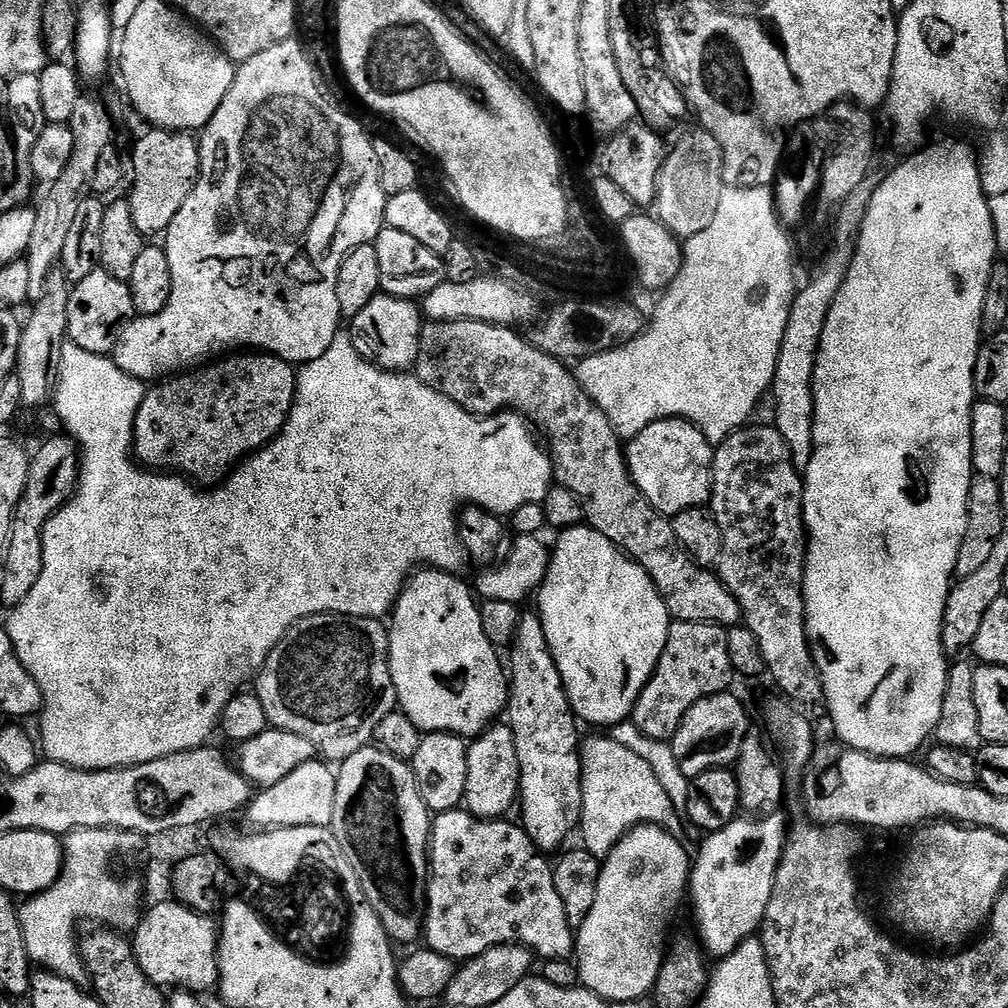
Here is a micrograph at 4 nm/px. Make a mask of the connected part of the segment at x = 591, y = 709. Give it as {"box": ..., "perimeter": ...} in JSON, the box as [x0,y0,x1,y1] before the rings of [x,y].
{"box":[538,526,670,726],"perimeter":[[[587,526],[566,528],[557,536],[560,537],[556,540],[556,548],[554,544],[554,547],[551,549],[548,573],[544,579],[544,583],[538,589],[538,597],[540,596],[538,615],[542,626],[546,630],[546,642],[550,646],[550,654],[558,666],[558,674],[562,678],[568,700],[572,703],[572,710],[576,713],[577,717],[583,723],[585,720],[588,724],[606,724],[606,726],[620,724],[631,717],[634,706],[642,694],[642,690],[648,685],[649,678],[656,672],[656,667],[660,665],[662,650],[666,650],[666,638],[668,637],[670,627],[668,608],[660,596],[660,591],[656,589],[655,582],[646,574],[646,570],[642,570],[642,566],[635,564],[630,557],[624,555],[620,549],[615,548],[606,537],[598,534],[598,530]]]}

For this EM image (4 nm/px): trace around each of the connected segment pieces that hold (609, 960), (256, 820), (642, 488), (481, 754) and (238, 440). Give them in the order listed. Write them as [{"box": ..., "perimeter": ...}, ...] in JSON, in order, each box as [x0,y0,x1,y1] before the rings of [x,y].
[{"box":[574,824,690,1006],"perimeter":[[[640,824],[636,828],[631,828],[620,840],[618,846],[603,861],[600,877],[598,878],[598,898],[594,898],[594,907],[590,909],[590,915],[587,916],[586,922],[582,922],[582,926],[575,933],[574,963],[578,971],[580,971],[580,984],[603,1000],[609,1000],[614,1006],[619,1006],[622,1002],[630,1002],[631,1000],[643,1001],[645,999],[644,995],[647,992],[649,995],[656,987],[656,979],[662,970],[666,949],[670,944],[668,927],[671,926],[672,919],[675,918],[676,911],[680,908],[680,903],[685,903],[686,889],[689,887],[690,854],[688,858],[687,850],[676,840],[679,839],[673,833],[664,828],[659,828],[656,824]]]},{"box":[246,758,337,830],"perimeter":[[[317,758],[306,762],[306,766],[298,766],[294,774],[286,774],[278,786],[257,791],[252,803],[246,809],[246,817],[256,830],[269,828],[297,828],[298,826],[314,826],[324,830],[331,825],[334,818],[334,798],[336,797],[337,773],[328,768],[323,759]]]},{"box":[626,418,714,518],"perimeter":[[[669,418],[659,420],[642,434],[638,434],[626,444],[626,459],[628,473],[638,490],[648,499],[652,508],[657,508],[663,516],[669,518],[678,515],[682,510],[705,507],[712,498],[712,458],[714,455],[713,445],[698,431],[689,420],[683,418]]]},{"box":[463,723,520,820],"perimeter":[[[493,723],[468,745],[463,807],[480,820],[498,820],[509,815],[508,811],[514,808],[519,795],[520,767],[514,734],[507,723]]]},{"box":[134,354,297,486],"perimeter":[[[232,354],[149,387],[134,422],[135,459],[148,470],[175,469],[200,486],[223,484],[237,464],[265,448],[284,429],[296,397],[297,375],[293,365],[277,356]]]}]

